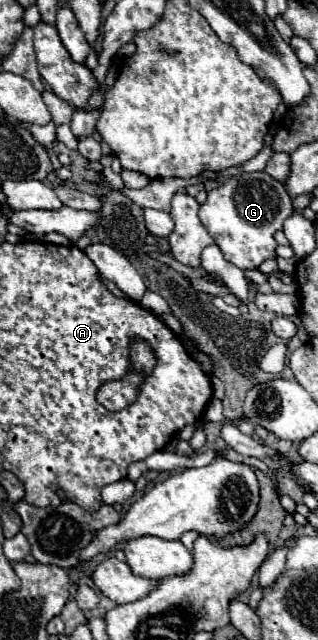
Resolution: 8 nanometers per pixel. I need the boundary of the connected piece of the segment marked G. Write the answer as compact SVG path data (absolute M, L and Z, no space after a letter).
M266 171L242 173L218 189L208 193L208 199L200 205L200 221L224 253L226 261L240 269L256 269L264 259L276 257L274 233L282 229L284 219L292 213L292 199L284 185L272 179Z

